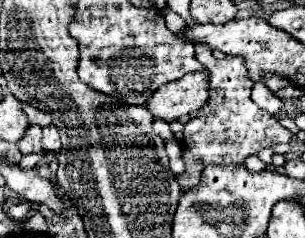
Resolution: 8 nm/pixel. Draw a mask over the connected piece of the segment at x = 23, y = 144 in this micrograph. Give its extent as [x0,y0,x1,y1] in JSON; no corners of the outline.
[18,126,42,156]

